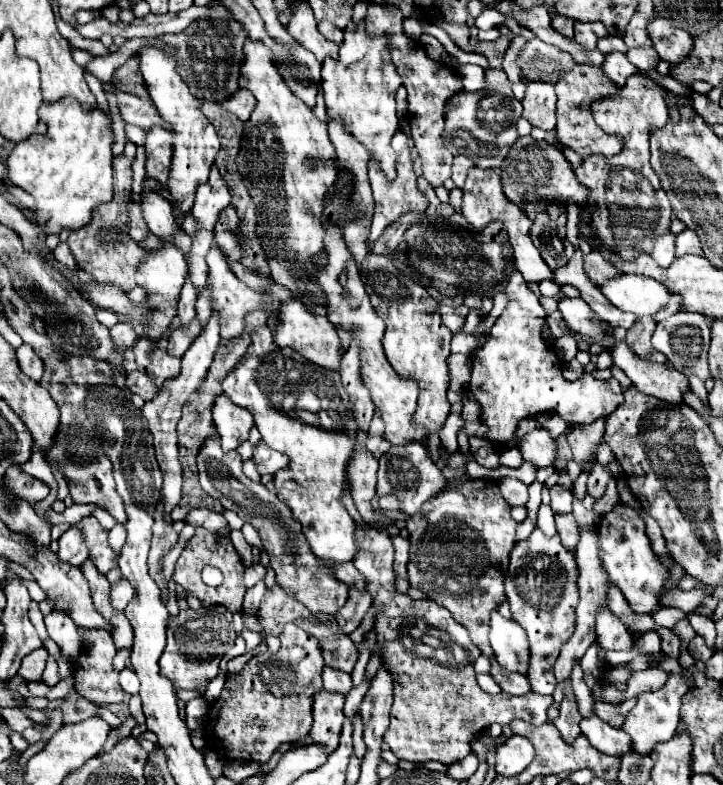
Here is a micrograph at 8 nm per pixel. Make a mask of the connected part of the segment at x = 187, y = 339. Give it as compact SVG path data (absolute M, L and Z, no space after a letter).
M194 319L188 329L176 329L176 331L172 331L170 339L168 339L166 351L170 351L170 355L182 359L182 353L186 353L188 345L192 345L192 339L196 335L200 335L200 331L202 331L202 325L198 323L198 319Z

